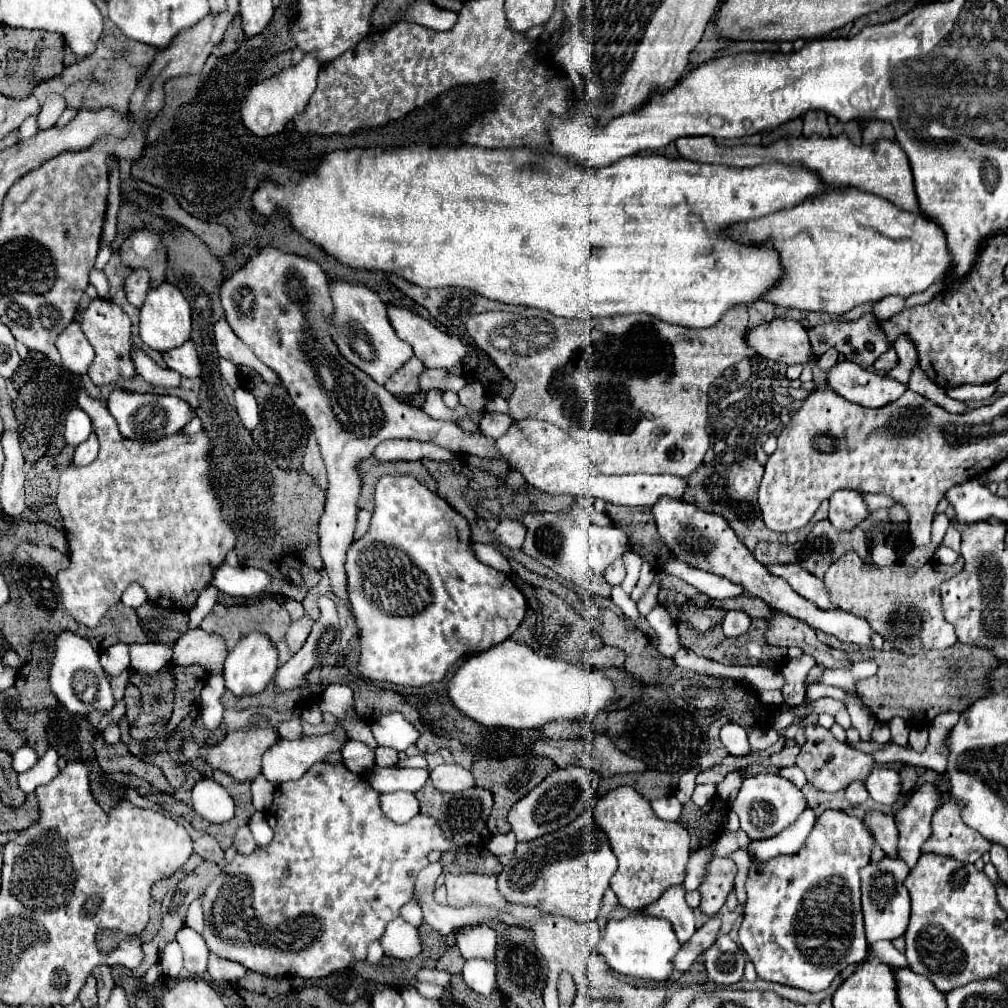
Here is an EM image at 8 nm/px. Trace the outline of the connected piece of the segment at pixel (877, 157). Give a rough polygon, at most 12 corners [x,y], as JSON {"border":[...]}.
{"border":[[846,135],[720,147],[680,137],[694,163],[804,163],[826,183],[856,187],[920,213],[896,141]]}

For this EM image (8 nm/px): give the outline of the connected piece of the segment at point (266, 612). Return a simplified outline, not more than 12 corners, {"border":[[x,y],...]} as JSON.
{"border":[[274,597],[254,605],[216,605],[200,625],[220,633],[228,651],[240,635],[270,635],[274,643],[290,623]]}

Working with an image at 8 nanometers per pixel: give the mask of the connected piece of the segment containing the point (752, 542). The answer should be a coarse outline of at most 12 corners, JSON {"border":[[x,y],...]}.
{"border":[[710,463],[684,501],[722,515],[754,551],[770,531],[756,505],[764,465]]}

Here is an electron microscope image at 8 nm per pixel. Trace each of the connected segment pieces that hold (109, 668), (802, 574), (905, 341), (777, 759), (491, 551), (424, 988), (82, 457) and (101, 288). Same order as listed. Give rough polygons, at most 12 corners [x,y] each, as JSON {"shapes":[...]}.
{"shapes":[[[116,643],[100,657],[108,677],[130,667],[128,645]],[[798,565],[768,567],[820,609],[836,609],[824,581]],[[906,335],[896,337],[898,367],[888,377],[908,383],[910,371],[918,361],[916,345]],[[788,745],[770,755],[778,769],[796,765],[800,747]],[[472,543],[478,561],[510,573],[508,559],[492,545]],[[418,983],[416,989],[426,999],[438,999],[442,987]],[[92,433],[76,447],[72,465],[86,467],[98,455],[98,439]],[[92,269],[90,283],[100,297],[110,299],[110,283],[104,271]]]}

